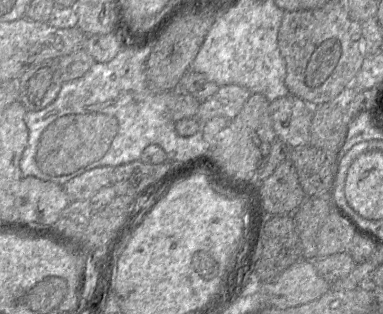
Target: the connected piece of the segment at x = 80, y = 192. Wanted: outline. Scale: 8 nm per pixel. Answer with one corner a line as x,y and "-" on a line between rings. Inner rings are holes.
100,166
70,179
63,188
71,201
90,200
101,188
110,186
114,167

